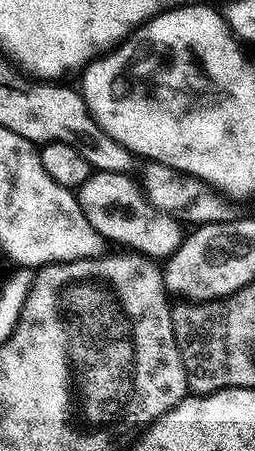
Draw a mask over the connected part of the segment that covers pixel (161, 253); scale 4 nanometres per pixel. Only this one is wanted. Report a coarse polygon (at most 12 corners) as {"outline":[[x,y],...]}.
{"outline":[[95,171],[77,188],[108,244],[166,261],[178,219],[130,174]]}

